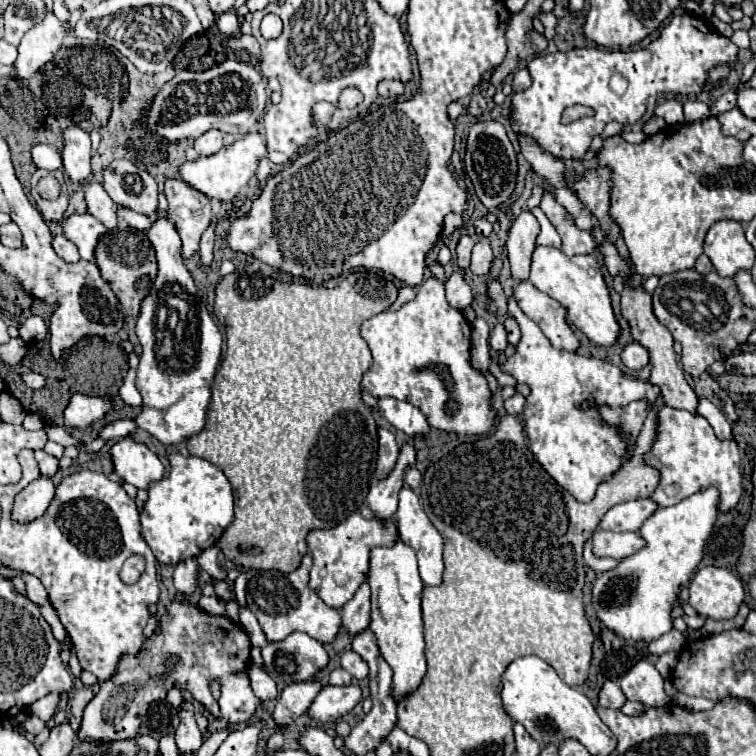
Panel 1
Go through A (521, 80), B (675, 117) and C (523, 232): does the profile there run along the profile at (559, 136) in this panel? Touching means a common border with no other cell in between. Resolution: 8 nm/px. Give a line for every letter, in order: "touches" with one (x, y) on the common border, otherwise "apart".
A: touches (531, 80)
B: touches (663, 98)
C: apart

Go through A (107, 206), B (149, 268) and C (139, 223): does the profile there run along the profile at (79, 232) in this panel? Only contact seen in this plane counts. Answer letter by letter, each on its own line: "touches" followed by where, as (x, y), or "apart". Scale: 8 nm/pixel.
A: touches (97, 219)
B: touches (95, 245)
C: apart

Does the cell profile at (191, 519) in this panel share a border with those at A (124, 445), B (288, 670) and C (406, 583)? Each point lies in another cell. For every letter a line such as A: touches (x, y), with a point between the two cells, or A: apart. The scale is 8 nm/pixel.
A: touches (157, 479)
B: apart
C: apart

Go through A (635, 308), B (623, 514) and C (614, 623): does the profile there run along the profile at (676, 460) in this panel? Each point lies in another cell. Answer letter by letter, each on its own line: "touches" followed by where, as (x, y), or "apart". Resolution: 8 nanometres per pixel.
A: touches (678, 408)
B: touches (654, 501)
C: touches (693, 494)

